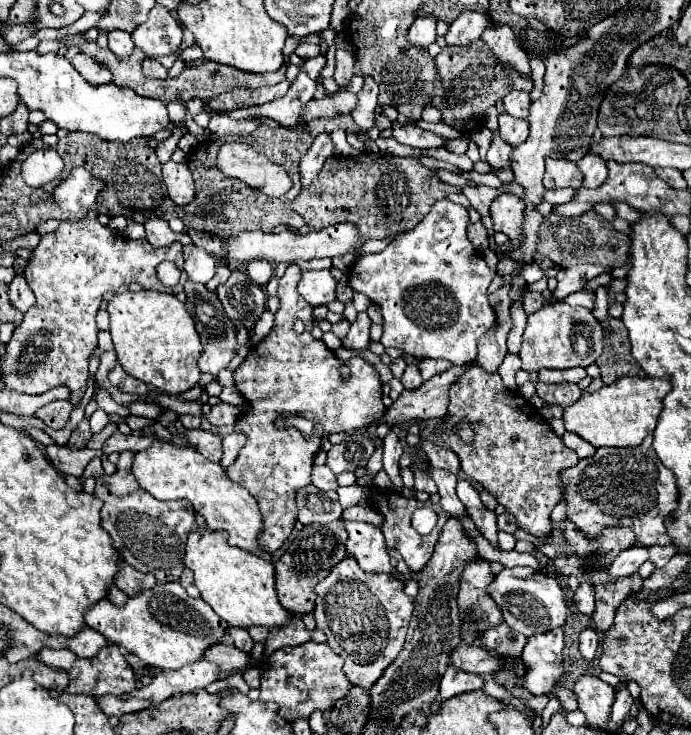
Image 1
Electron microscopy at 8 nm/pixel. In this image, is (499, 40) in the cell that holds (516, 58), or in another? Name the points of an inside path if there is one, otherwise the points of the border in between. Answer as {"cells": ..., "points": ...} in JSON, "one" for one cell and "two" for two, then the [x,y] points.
{"cells":"one","points":[[504,52]]}

